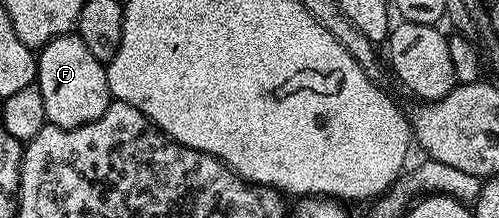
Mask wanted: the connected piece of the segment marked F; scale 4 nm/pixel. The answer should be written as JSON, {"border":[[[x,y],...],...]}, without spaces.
{"border":[[[78,35],[56,37],[49,45],[39,50],[38,88],[42,95],[42,103],[46,107],[47,124],[57,125],[63,129],[78,129],[98,120],[108,110],[113,100],[112,93],[108,89],[108,70],[105,62],[94,59],[94,55],[90,55],[90,47],[86,47],[86,43],[82,43]]]}

